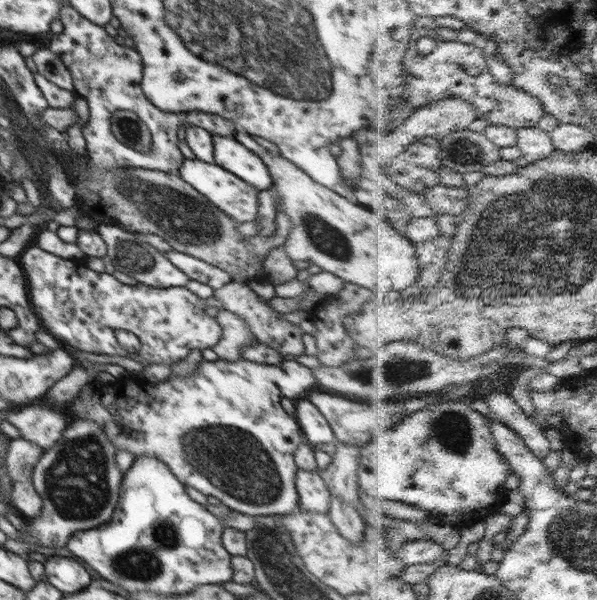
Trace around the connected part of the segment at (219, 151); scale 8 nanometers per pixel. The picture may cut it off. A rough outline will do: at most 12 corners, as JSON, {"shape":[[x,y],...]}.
{"shape":[[213,135],[214,164],[259,190],[265,162],[234,137]]}

